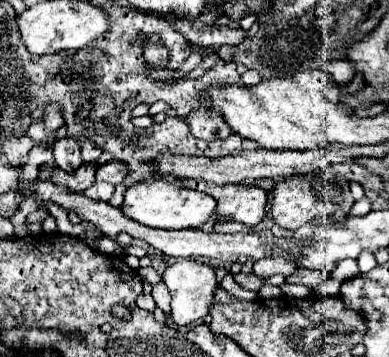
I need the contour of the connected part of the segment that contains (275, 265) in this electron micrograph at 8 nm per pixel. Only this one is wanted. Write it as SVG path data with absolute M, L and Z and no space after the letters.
M264 258L258 260L254 264L254 274L260 278L268 278L274 274L282 274L282 276L290 276L296 270L296 264L284 260L284 258Z

